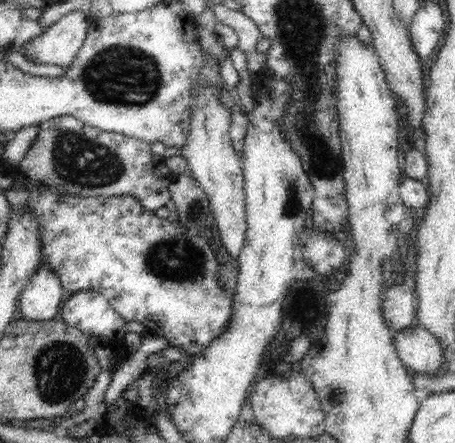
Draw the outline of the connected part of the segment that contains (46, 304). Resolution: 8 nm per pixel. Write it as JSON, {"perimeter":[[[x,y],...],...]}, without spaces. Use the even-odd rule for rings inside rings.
{"perimeter":[[[43,263],[19,295],[18,309],[26,321],[50,321],[63,305],[59,277]]]}

